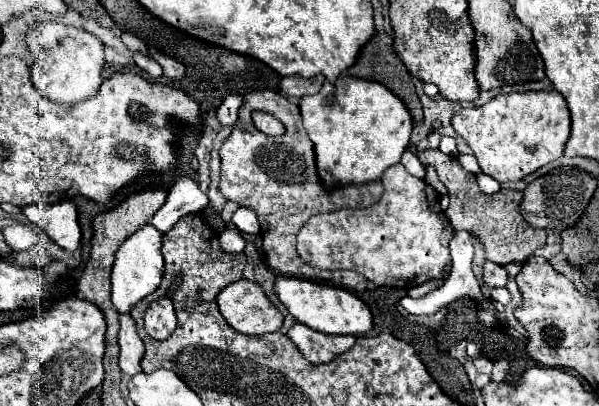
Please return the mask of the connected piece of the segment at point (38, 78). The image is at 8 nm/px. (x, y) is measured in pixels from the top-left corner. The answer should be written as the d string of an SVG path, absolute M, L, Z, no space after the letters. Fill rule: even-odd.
M34 22L30 24L26 38L28 48L36 56L36 60L32 62L32 82L44 98L48 98L50 102L72 106L98 92L106 60L104 44L94 34L66 24Z

